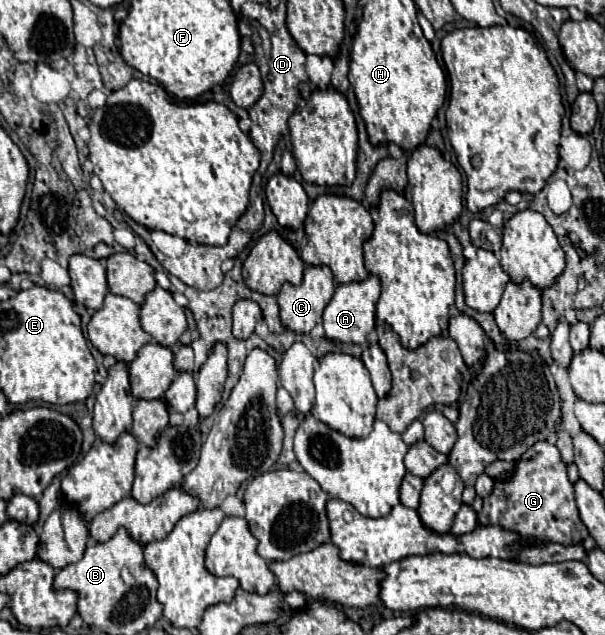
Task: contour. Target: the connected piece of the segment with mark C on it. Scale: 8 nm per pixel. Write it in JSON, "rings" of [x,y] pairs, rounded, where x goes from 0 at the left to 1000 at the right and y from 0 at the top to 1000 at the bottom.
{"rings":[[[509,417],[493,452],[469,446],[463,455],[460,480],[466,509],[489,524],[509,524],[526,506],[532,506],[532,490],[549,471],[549,461],[549,427],[539,417]]]}

